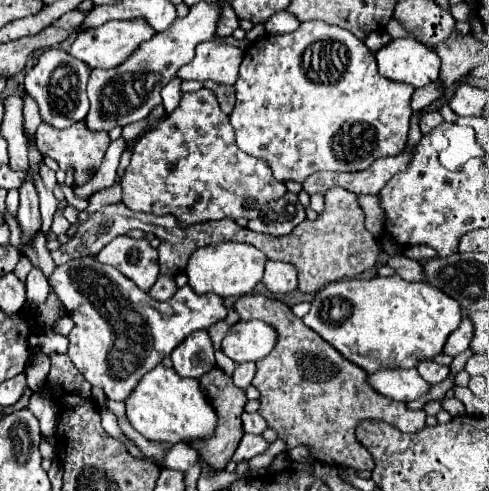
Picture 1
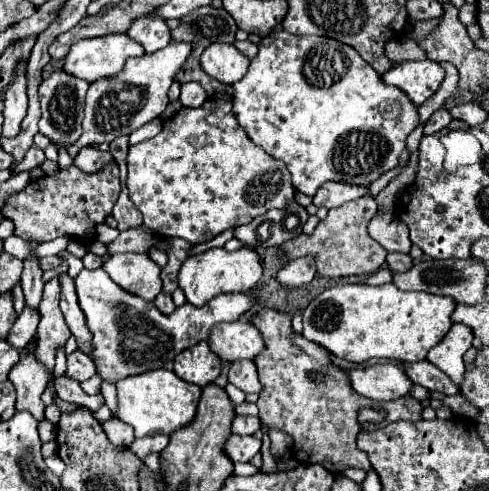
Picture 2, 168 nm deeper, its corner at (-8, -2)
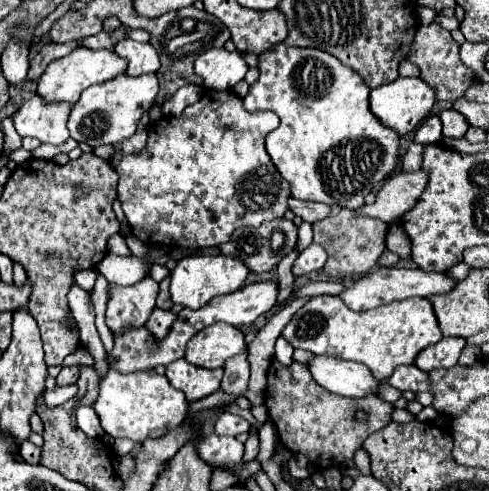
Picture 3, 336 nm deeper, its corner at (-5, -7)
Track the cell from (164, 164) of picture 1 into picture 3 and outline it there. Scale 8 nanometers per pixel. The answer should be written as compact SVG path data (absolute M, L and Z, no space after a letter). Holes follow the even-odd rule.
M205 91L201 101L189 105L179 117L163 117L149 127L149 139L139 153L125 155L115 171L119 173L119 199L131 233L145 245L167 247L213 247L227 243L239 227L259 227L263 221L283 217L289 209L289 183L281 177L265 151L265 137L279 125L273 111L247 113L241 97L233 91Z

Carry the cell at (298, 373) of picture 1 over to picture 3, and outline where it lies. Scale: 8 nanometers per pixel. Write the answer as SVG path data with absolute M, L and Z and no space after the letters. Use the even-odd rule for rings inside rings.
M277 359L271 361L267 371L267 391L265 405L279 431L279 441L295 455L305 455L311 465L327 469L337 467L355 457L365 437L379 431L391 423L391 413L395 407L383 399L379 401L357 401L325 391L319 383L309 377L309 367L293 361L289 367L281 365ZM355 411L367 411L369 419L365 423L355 421Z

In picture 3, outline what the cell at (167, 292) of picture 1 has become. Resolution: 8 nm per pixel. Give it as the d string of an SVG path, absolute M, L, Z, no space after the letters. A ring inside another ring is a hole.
M155 309L153 313L151 313L151 317L147 319L147 327L149 327L149 331L155 335L155 337L163 337L163 335L167 335L167 331L169 331L169 327L173 325L173 321L175 321L175 313L173 311L161 311L161 309Z

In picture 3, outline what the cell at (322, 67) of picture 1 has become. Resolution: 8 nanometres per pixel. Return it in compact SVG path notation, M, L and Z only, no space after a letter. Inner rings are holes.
M277 43L277 47L259 55L259 79L249 85L243 105L247 111L273 111L281 119L281 125L267 135L267 153L283 179L289 181L291 197L359 209L373 185L395 169L401 137L369 111L369 93L371 89L367 83L327 51Z

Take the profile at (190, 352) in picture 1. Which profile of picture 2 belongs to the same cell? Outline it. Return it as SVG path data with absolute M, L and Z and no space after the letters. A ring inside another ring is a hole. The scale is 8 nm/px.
M198 342L196 346L180 352L174 358L174 372L184 382L204 388L220 376L222 360L218 356L212 356L206 342Z

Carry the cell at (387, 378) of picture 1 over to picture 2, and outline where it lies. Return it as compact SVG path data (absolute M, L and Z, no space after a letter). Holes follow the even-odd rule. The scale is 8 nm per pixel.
M374 364L364 368L350 368L348 380L350 380L350 386L360 396L366 396L378 402L406 396L412 388L412 382L404 378L404 370L396 364Z

